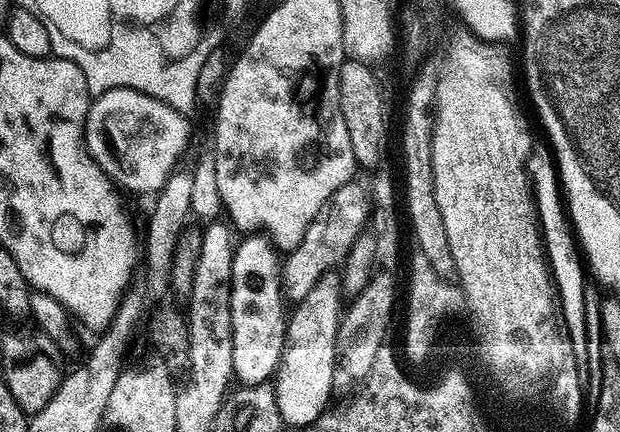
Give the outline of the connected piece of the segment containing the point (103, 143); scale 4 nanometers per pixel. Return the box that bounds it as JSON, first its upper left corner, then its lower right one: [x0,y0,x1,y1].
[85,87,189,196]

